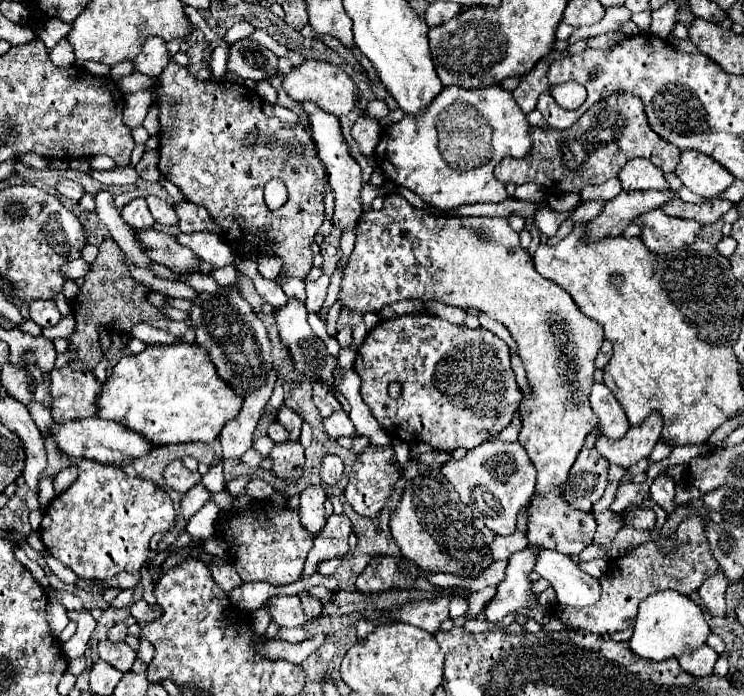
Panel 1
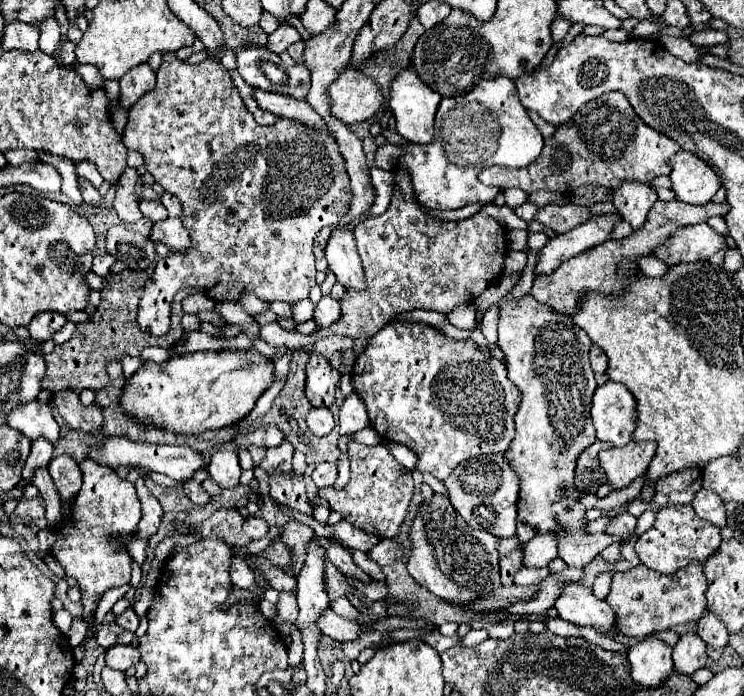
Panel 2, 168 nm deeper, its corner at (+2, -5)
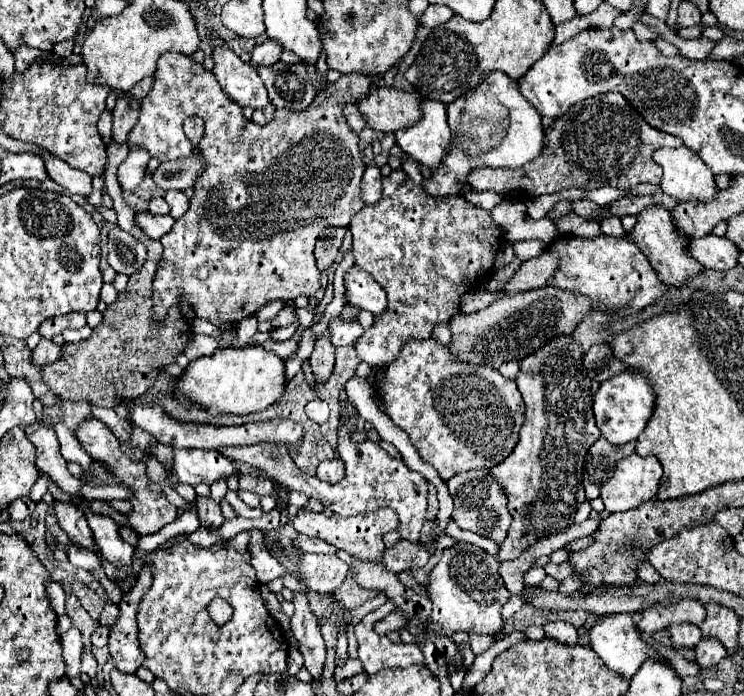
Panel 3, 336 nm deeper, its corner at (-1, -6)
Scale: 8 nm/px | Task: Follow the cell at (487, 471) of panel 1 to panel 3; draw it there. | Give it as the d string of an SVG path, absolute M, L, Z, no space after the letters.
M475 469L475 471L453 475L447 481L447 485L449 485L449 493L451 493L453 503L455 503L453 521L461 529L489 537L497 545L501 545L503 539L507 537L507 529L511 525L511 515L507 513L507 499L503 497L503 491L499 489L499 485L495 485L495 481L491 481L487 477L487 471Z

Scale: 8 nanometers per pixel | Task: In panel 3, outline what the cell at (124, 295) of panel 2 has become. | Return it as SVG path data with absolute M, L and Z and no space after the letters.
M159 241L153 243L155 247L147 247L149 255L143 267L129 277L127 289L119 293L119 299L113 305L109 305L101 325L93 329L91 337L81 343L63 345L63 357L41 367L43 381L61 401L85 399L93 405L115 407L115 401L119 399L137 399L155 383L165 365L175 363L175 357L183 353L189 343L191 329L181 313L177 315L177 325L163 325L161 329L153 327L151 281L163 251Z

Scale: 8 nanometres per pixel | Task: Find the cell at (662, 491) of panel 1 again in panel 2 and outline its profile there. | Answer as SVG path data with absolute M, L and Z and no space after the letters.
M674 504L674 506L662 506L654 526L638 536L636 542L636 554L640 556L642 564L648 568L660 572L660 574L672 574L684 566L688 566L692 560L704 562L716 548L720 546L720 528L702 520L690 504Z

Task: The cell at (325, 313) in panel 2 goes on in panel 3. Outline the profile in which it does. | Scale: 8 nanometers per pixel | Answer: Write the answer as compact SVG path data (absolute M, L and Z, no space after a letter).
M333 317L329 323L329 331L331 331L331 343L335 347L347 345L347 347L355 347L357 339L365 333L365 329L357 323L357 321L341 321L339 317Z

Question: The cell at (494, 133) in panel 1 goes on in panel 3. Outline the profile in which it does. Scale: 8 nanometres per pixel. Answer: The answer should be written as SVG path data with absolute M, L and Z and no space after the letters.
M493 71L483 83L467 91L451 105L447 105L447 117L451 127L451 153L441 169L431 179L423 181L429 195L459 195L461 183L467 181L467 173L475 167L521 167L535 159L543 149L541 139L541 115L519 93L517 81L505 73Z

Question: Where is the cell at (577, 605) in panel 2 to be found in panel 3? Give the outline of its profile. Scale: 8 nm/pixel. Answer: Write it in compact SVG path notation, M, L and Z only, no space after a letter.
M619 613L619 615L607 615L603 619L599 619L591 629L589 629L589 637L591 637L591 645L595 649L595 653L605 661L605 665L615 671L617 675L621 675L623 679L633 679L633 675L639 671L639 667L643 665L643 661L651 659L651 661L661 661L665 665L671 667L669 659L659 655L647 641L641 639L641 635L637 633L635 621L629 613Z

